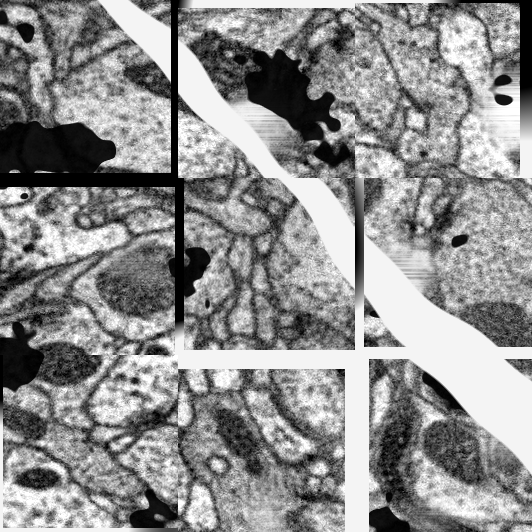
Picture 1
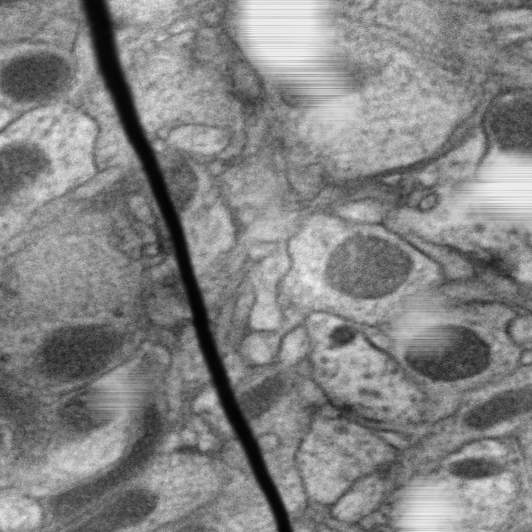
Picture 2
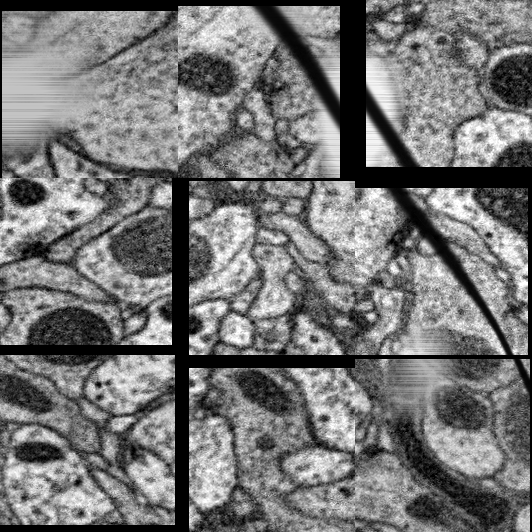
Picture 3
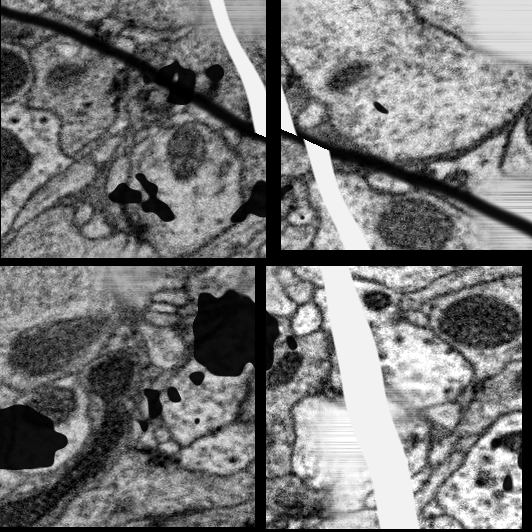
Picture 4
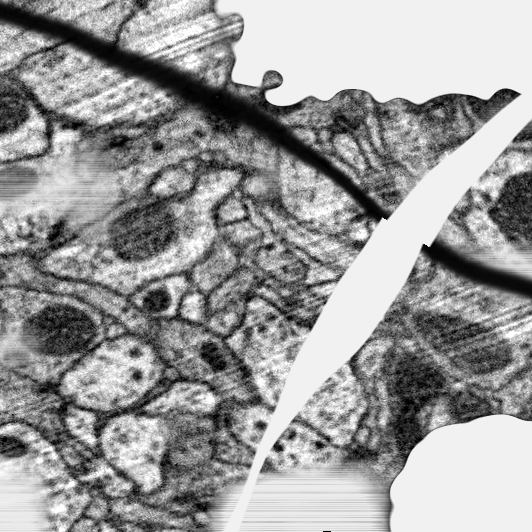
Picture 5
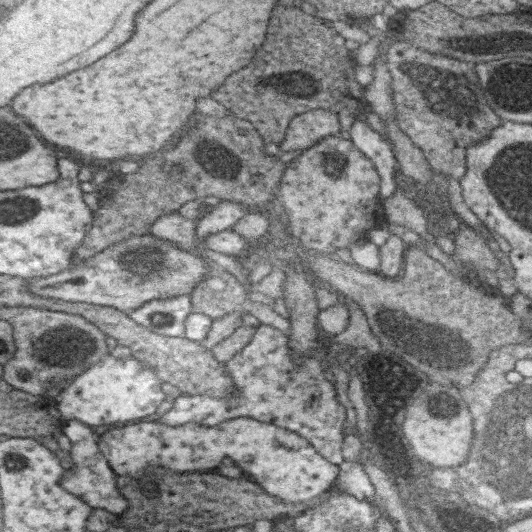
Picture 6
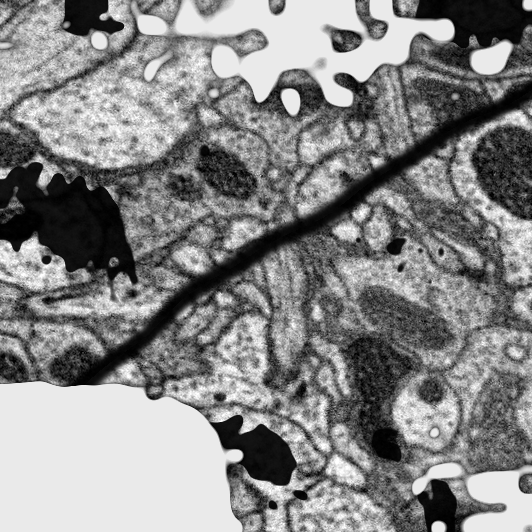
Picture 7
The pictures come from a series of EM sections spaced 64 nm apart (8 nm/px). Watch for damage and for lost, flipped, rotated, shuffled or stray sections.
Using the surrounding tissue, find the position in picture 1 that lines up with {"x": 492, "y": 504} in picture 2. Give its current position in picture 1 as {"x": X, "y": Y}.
{"x": 13, "y": 513}

